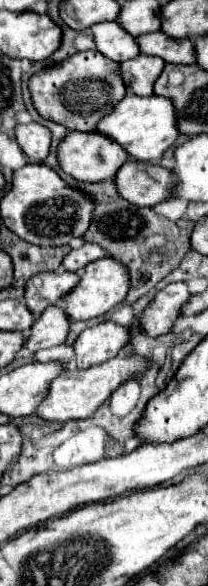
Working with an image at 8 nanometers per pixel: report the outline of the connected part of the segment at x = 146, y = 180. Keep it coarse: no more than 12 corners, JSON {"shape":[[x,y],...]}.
{"shape":[[126,161],[114,175],[120,197],[138,207],[168,199],[172,171]]}

